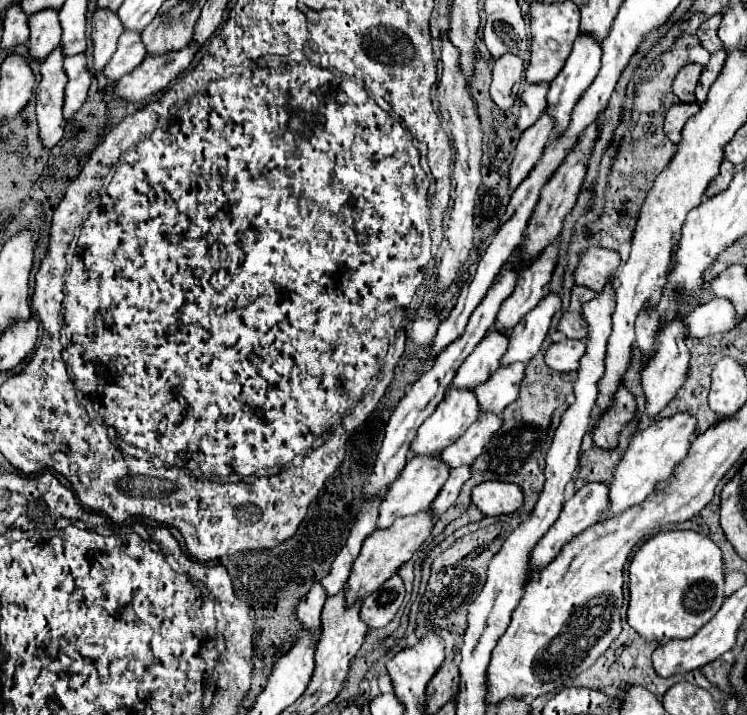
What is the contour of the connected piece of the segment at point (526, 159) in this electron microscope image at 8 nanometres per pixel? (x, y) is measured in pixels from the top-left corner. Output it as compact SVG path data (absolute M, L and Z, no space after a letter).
M546 112L530 128L526 128L526 132L522 132L520 142L516 146L514 162L510 166L510 176L508 176L510 190L516 188L528 176L530 168L534 168L534 164L542 156L546 142L550 142L552 134L554 134L554 120L550 120Z

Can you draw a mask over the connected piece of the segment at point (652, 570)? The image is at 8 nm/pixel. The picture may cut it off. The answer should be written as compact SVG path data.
M660 532L650 538L632 558L630 602L626 622L644 640L668 642L674 638L692 638L724 602L724 562L720 548L704 534Z

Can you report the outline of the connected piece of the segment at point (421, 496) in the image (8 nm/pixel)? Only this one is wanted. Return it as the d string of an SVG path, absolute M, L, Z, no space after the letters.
M414 456L412 460L408 460L402 474L398 476L398 480L394 480L394 484L390 486L390 492L386 492L380 504L376 528L388 528L400 516L410 516L410 514L428 510L434 498L438 496L440 488L444 486L444 482L448 480L448 474L450 470L442 464L442 460L426 460L426 456Z

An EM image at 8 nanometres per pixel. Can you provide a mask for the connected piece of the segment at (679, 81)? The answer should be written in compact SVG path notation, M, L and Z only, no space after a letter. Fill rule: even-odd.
M686 64L684 68L680 68L680 72L672 82L672 90L680 98L680 102L696 102L694 88L698 84L700 72L702 72L700 64Z

